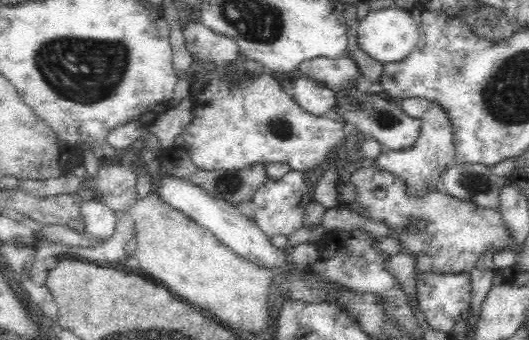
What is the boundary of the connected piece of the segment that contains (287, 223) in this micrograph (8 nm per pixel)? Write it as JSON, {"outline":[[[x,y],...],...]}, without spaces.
{"outline":[[[291,169],[287,175],[279,177],[279,179],[269,179],[263,183],[263,187],[255,193],[253,201],[257,203],[257,213],[255,213],[255,221],[259,225],[259,229],[269,237],[277,237],[277,235],[291,235],[293,231],[303,227],[303,211],[307,207],[307,201],[313,199],[313,189],[309,183],[305,183],[305,173]]]}

